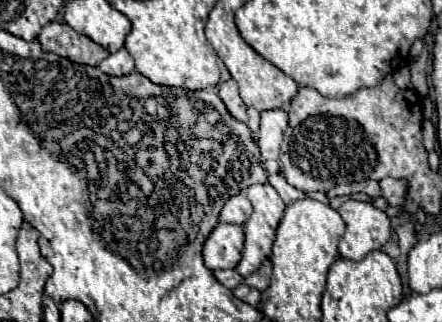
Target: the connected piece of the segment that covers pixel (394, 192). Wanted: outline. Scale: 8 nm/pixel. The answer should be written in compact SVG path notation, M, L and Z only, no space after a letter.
M383 178L381 182L381 190L383 190L383 198L391 204L391 206L403 206L405 202L405 194L407 194L407 180L397 180L397 178Z

